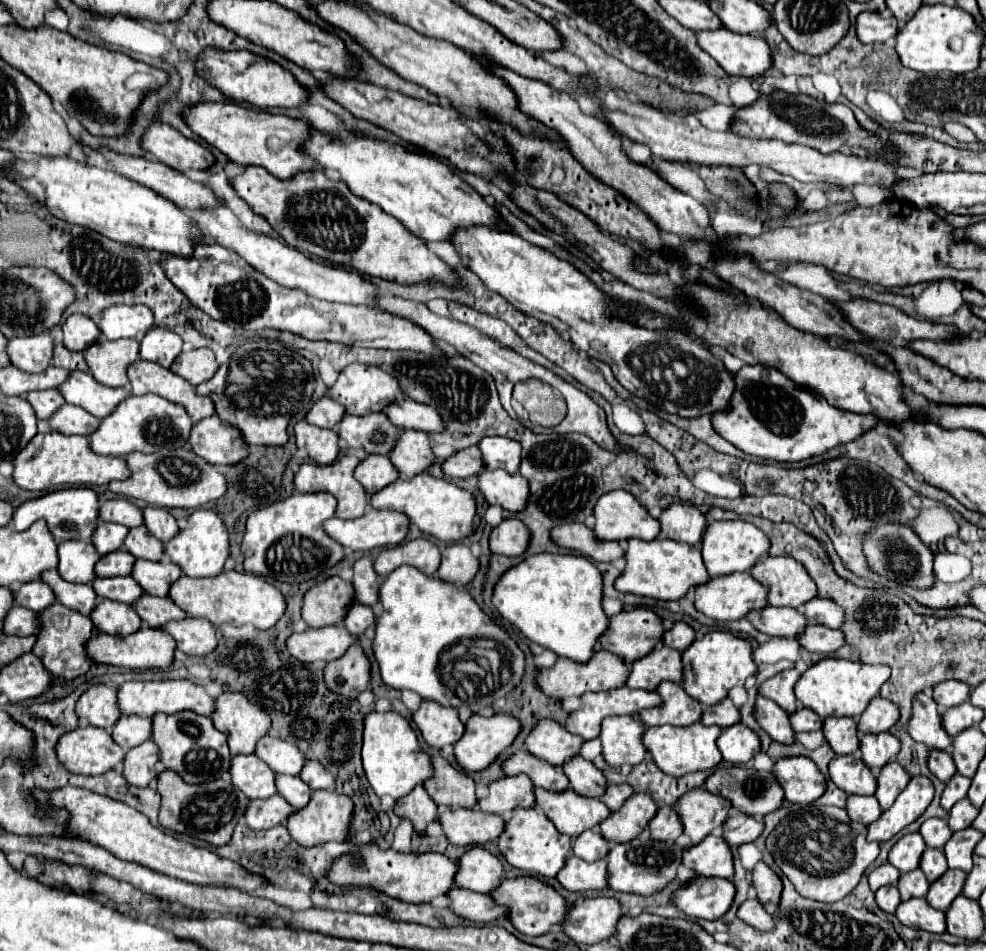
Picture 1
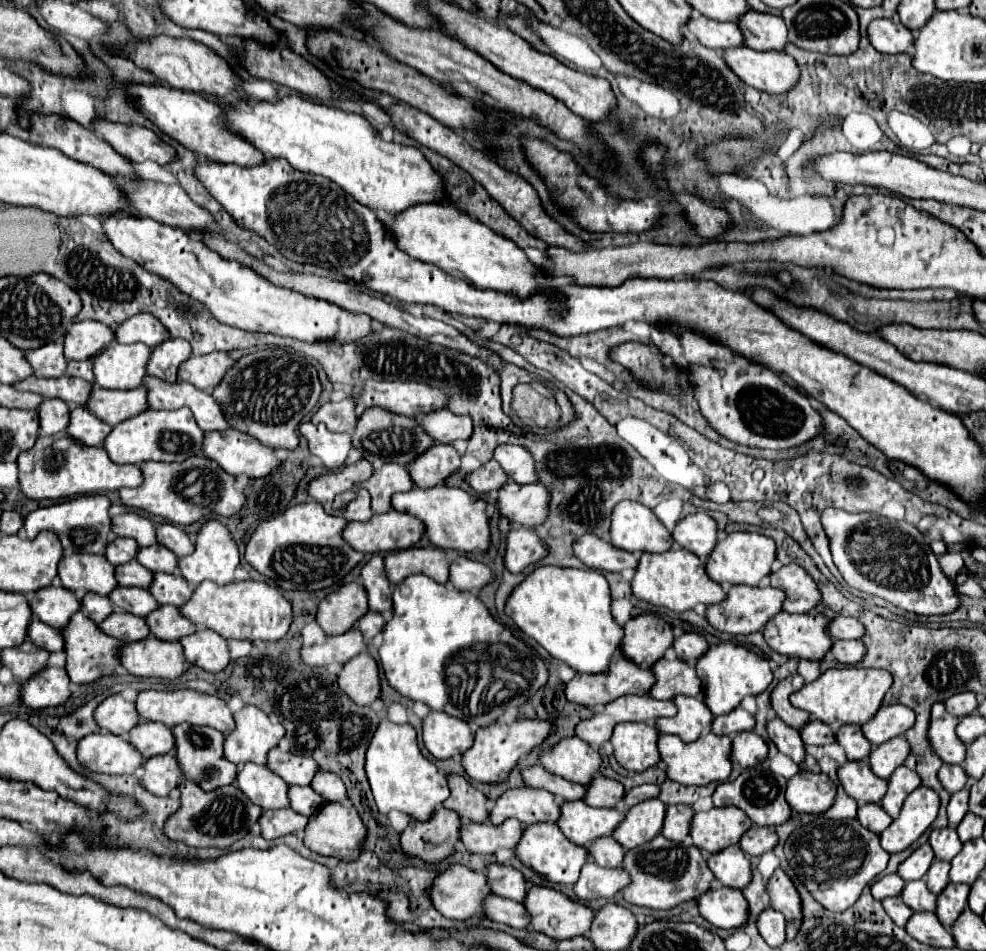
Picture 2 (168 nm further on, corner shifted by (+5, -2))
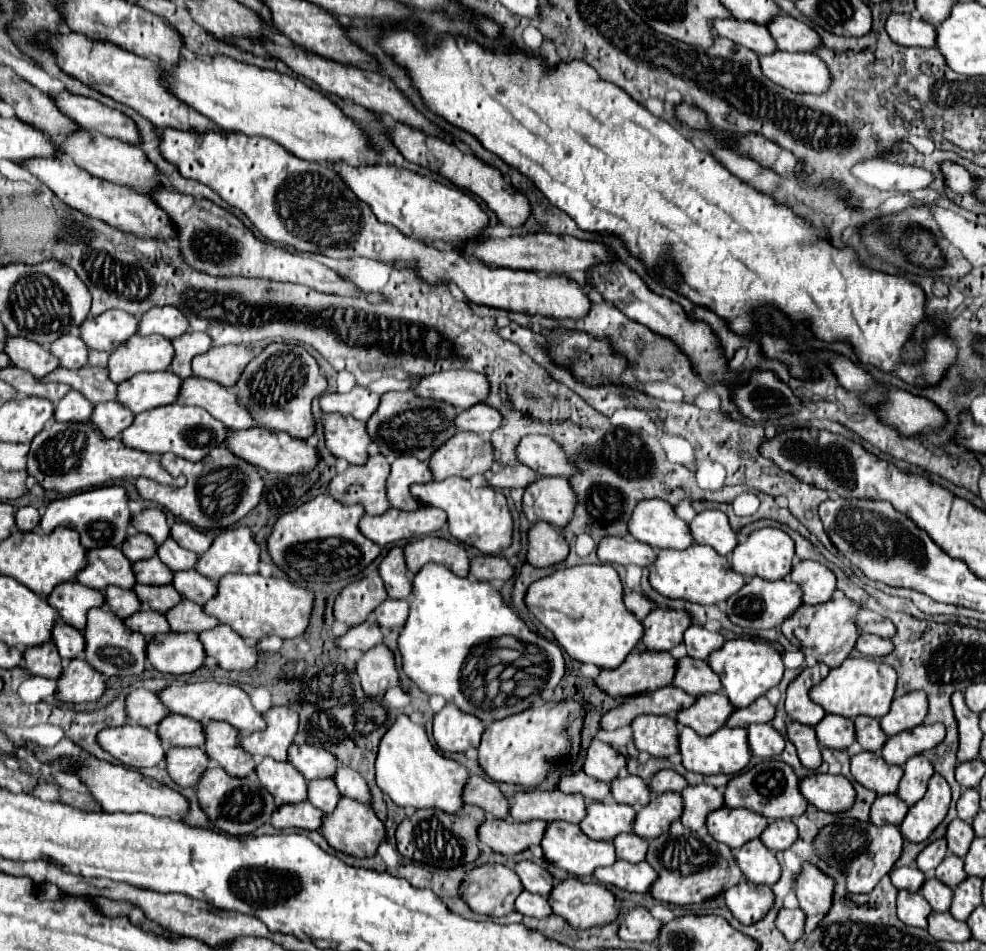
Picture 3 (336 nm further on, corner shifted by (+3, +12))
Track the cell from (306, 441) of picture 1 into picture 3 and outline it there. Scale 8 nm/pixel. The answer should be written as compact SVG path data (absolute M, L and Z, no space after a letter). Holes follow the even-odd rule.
M322 414L326 448L334 456L346 458L350 464L364 464L368 458L368 434L366 424L352 416Z

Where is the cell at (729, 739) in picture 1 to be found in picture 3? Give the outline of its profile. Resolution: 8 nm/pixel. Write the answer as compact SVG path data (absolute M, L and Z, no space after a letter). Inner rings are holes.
M770 724L748 726L748 744L750 752L760 758L770 758L784 750L784 738Z

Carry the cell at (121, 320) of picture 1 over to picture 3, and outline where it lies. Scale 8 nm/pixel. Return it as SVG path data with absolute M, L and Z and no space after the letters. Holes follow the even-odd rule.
M156 306L150 308L138 322L138 334L160 334L168 340L184 334L188 330L186 316L174 306Z

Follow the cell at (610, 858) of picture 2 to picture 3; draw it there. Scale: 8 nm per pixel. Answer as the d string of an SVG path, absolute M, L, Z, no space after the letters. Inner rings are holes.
M618 834L618 838L614 838L614 848L616 848L616 856L628 862L640 862L646 856L646 848L648 842L642 840L636 834Z

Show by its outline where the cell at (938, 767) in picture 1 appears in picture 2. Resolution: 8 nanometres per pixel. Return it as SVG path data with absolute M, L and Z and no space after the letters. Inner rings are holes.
M944 764L944 768L940 768L940 782L944 784L944 788L954 794L954 792L960 792L966 782L968 782L968 774L964 772L962 766L948 766Z

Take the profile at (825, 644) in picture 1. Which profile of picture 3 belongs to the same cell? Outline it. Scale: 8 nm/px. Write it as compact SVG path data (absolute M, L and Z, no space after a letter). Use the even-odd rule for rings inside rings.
M860 634L858 644L854 646L854 650L858 650L862 656L886 656L892 652L892 642L878 638L874 634Z

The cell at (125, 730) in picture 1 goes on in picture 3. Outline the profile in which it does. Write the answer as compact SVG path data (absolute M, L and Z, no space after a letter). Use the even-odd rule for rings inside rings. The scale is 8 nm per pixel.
M168 714L162 724L158 724L158 736L162 740L162 748L168 750L170 746L202 746L204 732L202 722L180 714Z

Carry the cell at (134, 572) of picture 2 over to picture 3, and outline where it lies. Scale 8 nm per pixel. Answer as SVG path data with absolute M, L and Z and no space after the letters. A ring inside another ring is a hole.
M156 556L142 560L142 562L134 562L134 576L136 582L140 584L154 584L154 586L162 586L162 584L170 584L172 582L172 570L166 568Z

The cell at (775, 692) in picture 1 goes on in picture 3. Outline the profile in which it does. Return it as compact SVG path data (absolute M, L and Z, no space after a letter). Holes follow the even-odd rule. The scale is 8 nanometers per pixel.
M806 666L790 684L786 690L786 712L792 720L814 726L824 718L822 706L814 704L808 698L808 690L822 680L818 666Z

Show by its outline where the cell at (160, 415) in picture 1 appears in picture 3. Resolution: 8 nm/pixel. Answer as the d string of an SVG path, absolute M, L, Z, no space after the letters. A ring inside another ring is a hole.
M170 404L170 406L158 406L154 410L146 410L142 414L134 416L134 422L122 430L120 440L124 446L148 452L148 454L164 454L172 452L186 460L202 460L214 446L220 446L226 436L226 426L212 418L206 410L196 406L184 406L184 404Z

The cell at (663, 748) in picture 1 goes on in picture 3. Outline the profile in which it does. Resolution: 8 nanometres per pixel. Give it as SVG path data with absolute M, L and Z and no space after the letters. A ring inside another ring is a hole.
M680 728L678 748L682 754L682 764L690 772L698 774L738 774L750 760L750 750L746 742L746 728L728 728L716 730L708 738L702 738L692 728Z

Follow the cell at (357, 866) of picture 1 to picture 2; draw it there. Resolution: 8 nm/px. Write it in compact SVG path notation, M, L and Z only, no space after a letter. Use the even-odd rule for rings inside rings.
M452 864L446 872L436 876L432 902L434 908L450 920L486 918L482 904L490 894L484 872L472 872L466 866Z

